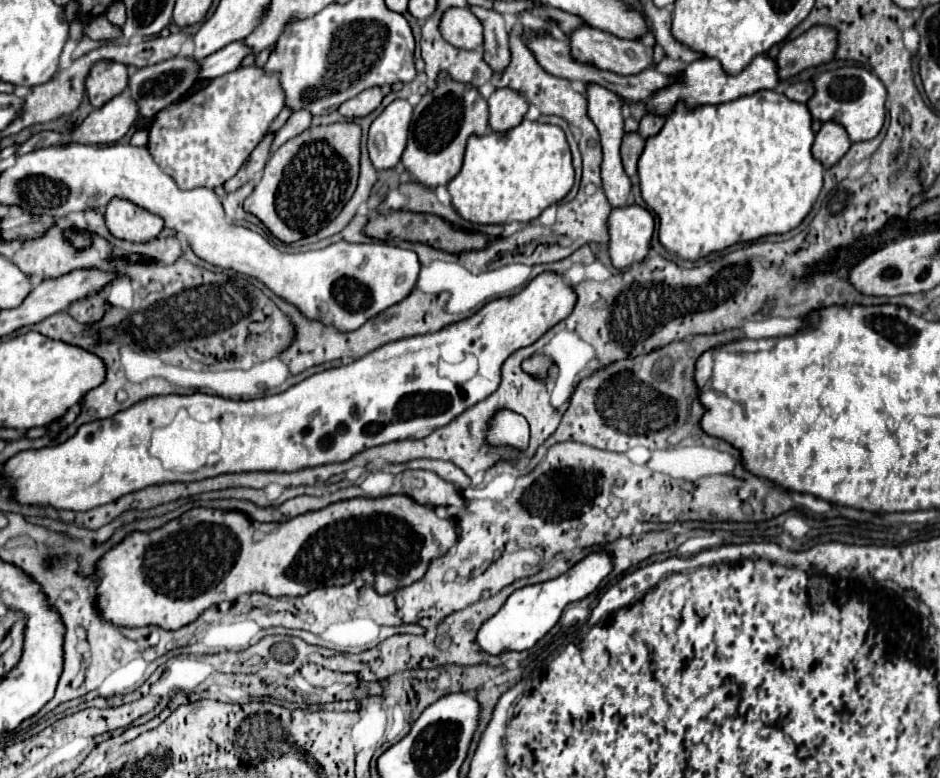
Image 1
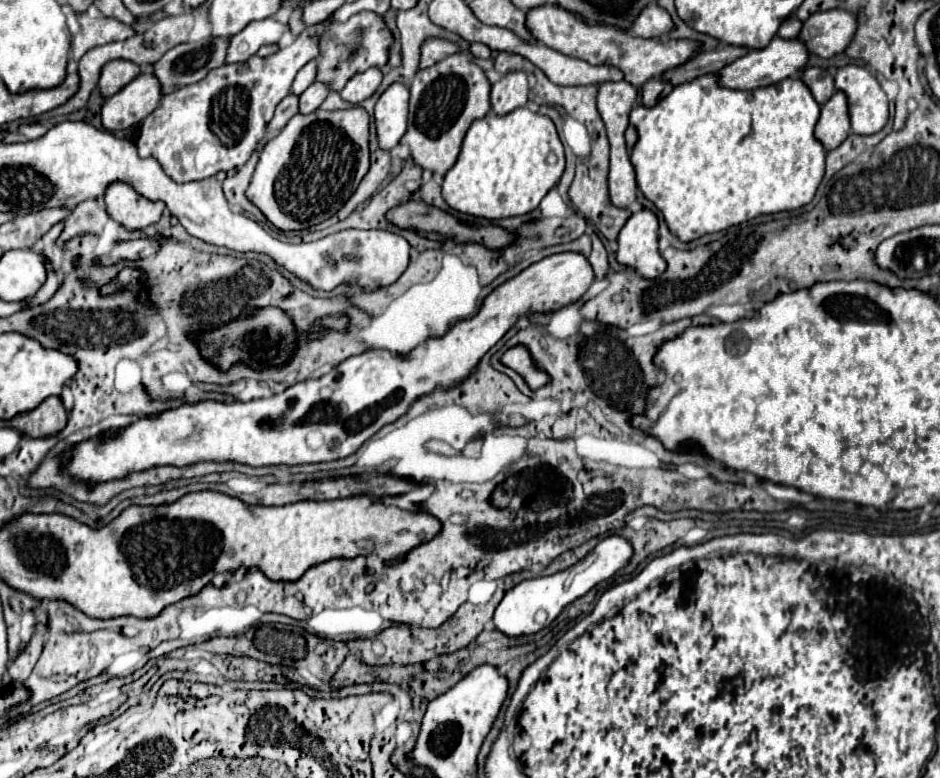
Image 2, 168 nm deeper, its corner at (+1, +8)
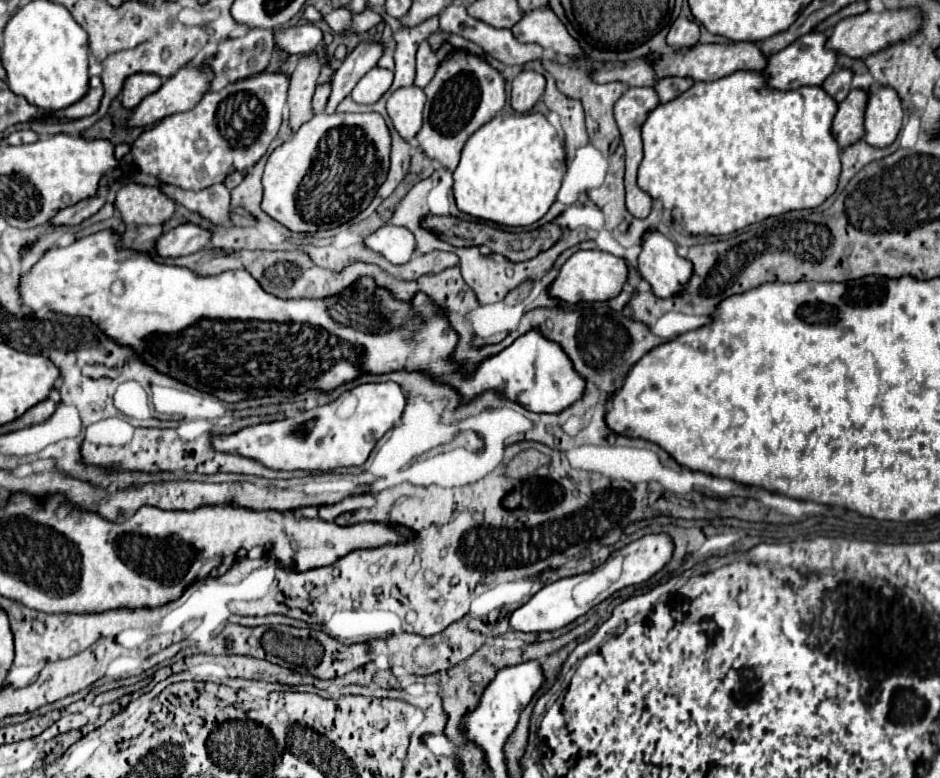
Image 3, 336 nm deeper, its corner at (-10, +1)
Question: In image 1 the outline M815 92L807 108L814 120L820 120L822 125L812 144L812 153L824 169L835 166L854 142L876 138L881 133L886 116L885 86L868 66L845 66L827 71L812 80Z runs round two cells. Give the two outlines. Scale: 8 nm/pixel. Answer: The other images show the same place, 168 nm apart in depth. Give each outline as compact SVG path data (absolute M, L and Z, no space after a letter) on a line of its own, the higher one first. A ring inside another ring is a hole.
M845 66L827 71L812 80L815 92L807 108L814 120L837 122L845 127L851 143L871 140L881 133L886 116L885 86L868 66Z
M823 122L812 144L812 153L824 169L835 166L851 147L845 127L837 122Z

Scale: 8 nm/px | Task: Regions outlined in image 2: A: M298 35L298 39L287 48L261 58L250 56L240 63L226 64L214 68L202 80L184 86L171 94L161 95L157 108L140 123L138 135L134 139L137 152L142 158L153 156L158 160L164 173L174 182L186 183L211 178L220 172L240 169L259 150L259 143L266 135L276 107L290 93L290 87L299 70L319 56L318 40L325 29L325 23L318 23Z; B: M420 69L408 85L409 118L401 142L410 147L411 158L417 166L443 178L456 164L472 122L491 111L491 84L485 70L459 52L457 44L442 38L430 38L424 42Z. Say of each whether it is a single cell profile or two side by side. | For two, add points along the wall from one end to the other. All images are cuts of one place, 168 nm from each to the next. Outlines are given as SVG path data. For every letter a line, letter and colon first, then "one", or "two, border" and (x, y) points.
A: one
B: two, border (458, 51), (439, 61), (421, 69)

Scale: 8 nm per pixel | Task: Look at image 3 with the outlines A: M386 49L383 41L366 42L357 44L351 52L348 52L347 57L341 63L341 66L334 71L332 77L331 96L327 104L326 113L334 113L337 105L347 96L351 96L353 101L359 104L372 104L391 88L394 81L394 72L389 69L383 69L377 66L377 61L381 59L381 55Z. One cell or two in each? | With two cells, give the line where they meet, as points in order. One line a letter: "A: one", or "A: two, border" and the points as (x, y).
A: two, border (376, 66), (373, 66), (354, 85), (349, 93), (350, 95)

